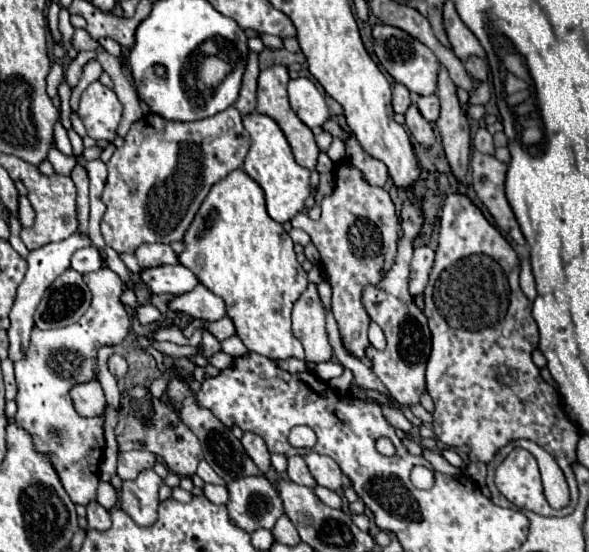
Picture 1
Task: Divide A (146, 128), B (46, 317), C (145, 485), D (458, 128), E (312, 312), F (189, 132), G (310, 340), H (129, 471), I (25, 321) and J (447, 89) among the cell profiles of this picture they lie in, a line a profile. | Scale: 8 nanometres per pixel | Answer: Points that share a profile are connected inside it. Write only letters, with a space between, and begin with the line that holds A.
A F
B
C
D J
E G
H
I

